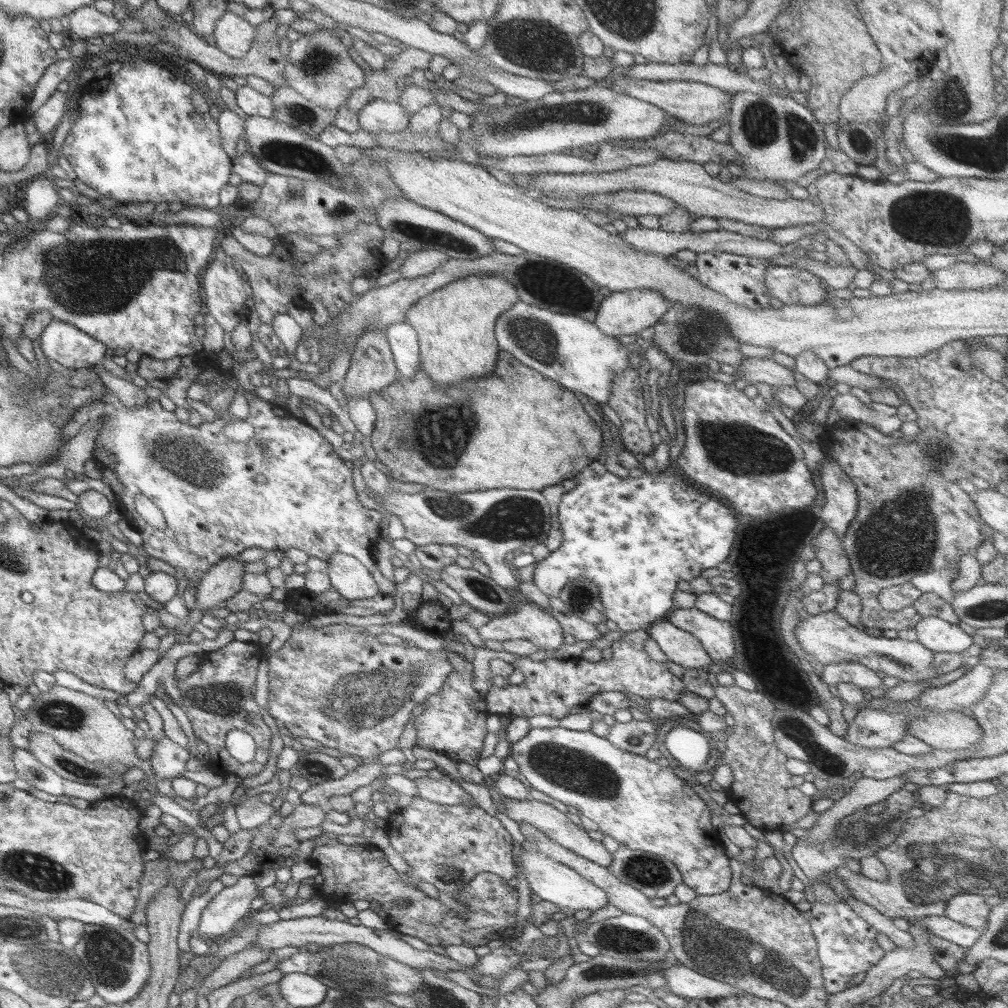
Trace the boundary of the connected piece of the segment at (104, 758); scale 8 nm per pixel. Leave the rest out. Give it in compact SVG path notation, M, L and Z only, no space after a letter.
M56 684L48 692L40 692L39 696L34 697L34 704L26 711L24 723L30 732L49 734L64 750L90 763L106 767L110 763L120 763L122 767L138 768L149 775L153 772L149 760L140 760L136 756L138 739L133 730L124 727L120 718L108 709L102 699Z

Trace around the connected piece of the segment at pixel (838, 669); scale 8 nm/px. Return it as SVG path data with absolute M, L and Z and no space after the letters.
M858 662L828 664L822 667L824 670L821 671L820 681L827 686L836 687L838 684L847 683L864 691L872 688L881 688L885 692L888 690L876 672Z

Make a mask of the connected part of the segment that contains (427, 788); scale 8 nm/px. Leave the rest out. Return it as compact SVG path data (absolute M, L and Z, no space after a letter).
M423 775L413 778L412 781L415 784L415 797L442 805L472 804L474 802L474 798L454 783L448 775L445 775L443 779Z

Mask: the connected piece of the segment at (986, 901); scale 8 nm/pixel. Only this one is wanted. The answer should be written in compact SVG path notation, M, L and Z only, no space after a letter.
M960 893L944 905L943 914L950 920L957 920L964 926L975 928L980 934L985 931L992 907L1002 903L1000 897L984 897L974 893Z

